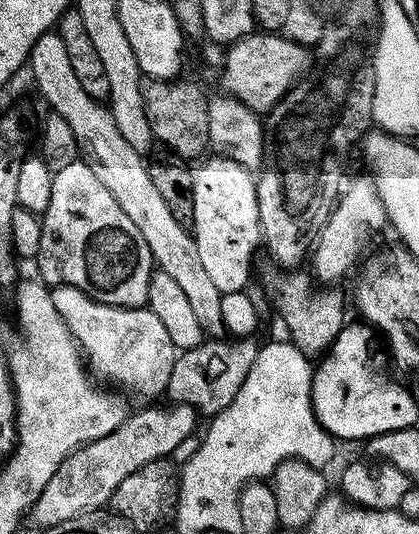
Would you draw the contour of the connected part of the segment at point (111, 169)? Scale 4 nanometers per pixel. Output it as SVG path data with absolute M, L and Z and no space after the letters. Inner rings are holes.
M48 32L36 40L31 49L29 59L36 76L37 93L51 105L54 113L60 114L69 128L73 128L73 136L77 140L82 157L88 166L93 168L95 180L103 189L121 204L121 208L144 236L149 251L154 258L154 265L160 271L169 274L170 279L178 283L185 292L190 307L193 308L197 323L204 335L219 340L225 331L221 320L221 300L223 294L212 283L212 277L204 269L198 256L195 235L188 227L173 220L173 212L165 205L165 200L157 192L151 179L151 171L141 159L140 151L135 150L121 132L117 132L117 124L113 120L110 109L100 99L89 96L85 88L77 81L77 75L65 53L65 40L61 40L58 32Z

